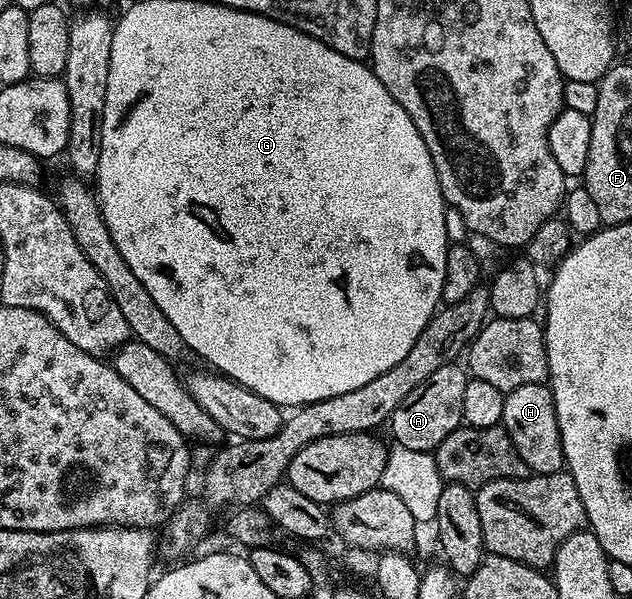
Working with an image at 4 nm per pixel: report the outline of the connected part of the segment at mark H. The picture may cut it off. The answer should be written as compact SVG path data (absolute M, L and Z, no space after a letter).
M527 383L523 387L515 387L505 394L501 425L511 435L511 443L515 443L515 451L523 455L523 463L534 473L562 472L565 456L563 443L559 435L559 419L555 415L555 399L548 384Z

